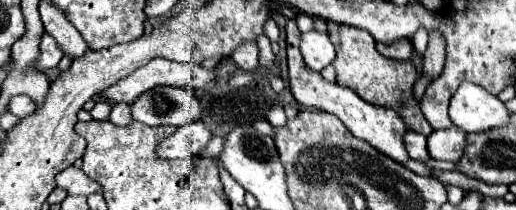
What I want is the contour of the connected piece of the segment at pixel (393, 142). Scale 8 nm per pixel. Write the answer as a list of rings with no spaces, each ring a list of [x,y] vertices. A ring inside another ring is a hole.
[[[290,19],[286,23],[286,45],[288,45],[288,75],[290,75],[290,91],[294,95],[294,99],[302,105],[302,107],[312,107],[312,109],[320,109],[326,113],[336,115],[346,127],[348,131],[352,131],[358,139],[368,141],[372,147],[376,147],[380,153],[388,155],[390,159],[398,161],[398,163],[406,163],[408,151],[404,147],[404,135],[408,133],[408,125],[404,123],[404,119],[386,107],[376,107],[366,103],[364,99],[360,99],[352,89],[342,87],[338,83],[328,83],[320,73],[312,71],[306,67],[306,63],[302,61],[300,49],[298,49],[298,39],[300,39],[300,31],[294,23],[294,19]]]

